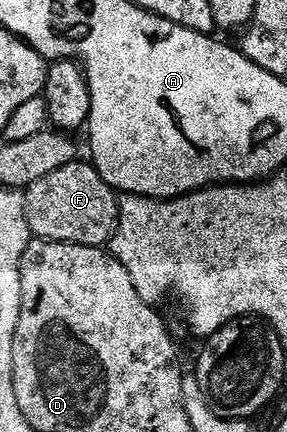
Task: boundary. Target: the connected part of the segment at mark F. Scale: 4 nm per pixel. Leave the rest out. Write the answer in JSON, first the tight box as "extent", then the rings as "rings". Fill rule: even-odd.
{"extent":[24,159,119,247],"rings":[[[79,159],[68,163],[68,167],[60,167],[60,171],[52,171],[52,175],[44,175],[44,179],[26,188],[24,194],[28,227],[39,241],[68,241],[72,245],[102,247],[118,231],[119,194],[108,183],[104,183],[89,160]]]}

